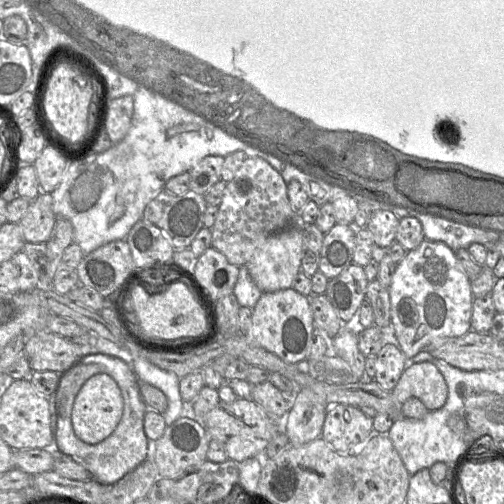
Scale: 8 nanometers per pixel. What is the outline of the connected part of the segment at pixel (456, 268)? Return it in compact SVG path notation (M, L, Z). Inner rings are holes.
M424 240L416 249L407 252L392 275L388 291L395 343L409 360L436 340L461 337L471 330L474 301L471 280L458 263L454 251L442 242Z

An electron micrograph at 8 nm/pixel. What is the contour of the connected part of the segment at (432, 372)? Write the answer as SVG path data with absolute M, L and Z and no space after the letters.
M410 361L392 394L399 403L417 398L429 411L434 411L446 403L448 388L443 375L434 364Z

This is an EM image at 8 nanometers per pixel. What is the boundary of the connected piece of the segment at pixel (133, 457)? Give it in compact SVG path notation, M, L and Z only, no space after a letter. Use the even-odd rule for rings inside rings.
M100 352L86 355L79 360L78 364L61 374L55 397L57 418L53 449L57 453L68 455L82 464L91 474L91 479L106 485L114 484L149 456L149 439L144 431L144 416L147 406L140 394L139 380L128 361ZM99 373L107 373L116 381L121 390L124 408L122 418L113 433L102 442L92 445L81 441L75 435L71 414L74 400L82 385L90 377Z

